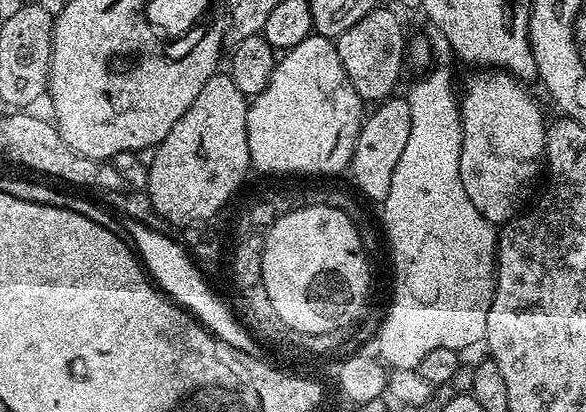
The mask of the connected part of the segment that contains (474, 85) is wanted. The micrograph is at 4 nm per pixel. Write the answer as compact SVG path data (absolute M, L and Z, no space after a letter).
M482 70L477 73L466 84L466 89L460 92L460 107L462 110L462 145L460 146L460 182L464 182L464 194L468 194L472 206L476 206L476 210L481 216L487 220L489 224L501 226L513 220L527 207L526 199L530 196L530 191L534 188L534 183L538 180L538 171L543 171L544 157L546 155L546 130L548 120L542 117L542 108L534 101L534 96L529 92L527 85L518 77L510 75L509 72L501 70Z

